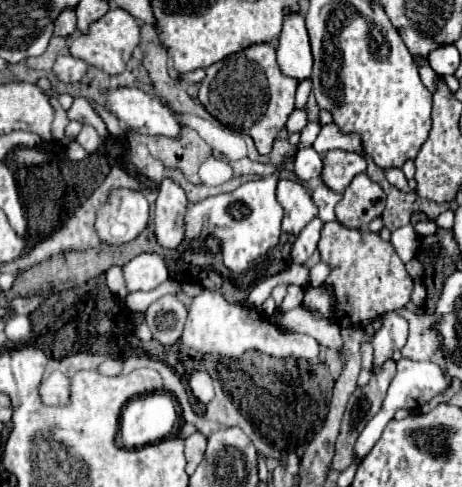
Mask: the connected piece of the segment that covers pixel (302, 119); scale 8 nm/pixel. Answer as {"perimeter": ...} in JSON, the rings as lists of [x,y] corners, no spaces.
{"perimeter":[[[300,109],[300,111],[292,111],[292,115],[288,117],[288,123],[286,123],[286,131],[292,135],[292,133],[300,133],[304,127],[306,127],[306,111]]]}

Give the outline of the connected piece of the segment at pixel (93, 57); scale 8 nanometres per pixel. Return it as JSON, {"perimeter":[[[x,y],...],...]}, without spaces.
{"perimeter":[[[110,9],[100,21],[90,25],[88,33],[74,37],[70,53],[86,61],[88,65],[102,69],[108,75],[120,75],[126,69],[126,63],[132,57],[132,51],[138,47],[138,43],[140,43],[140,23],[124,9]]]}

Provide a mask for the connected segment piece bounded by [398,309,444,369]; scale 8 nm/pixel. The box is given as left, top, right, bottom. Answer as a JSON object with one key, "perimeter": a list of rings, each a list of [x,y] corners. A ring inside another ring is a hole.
{"perimeter":[[[400,309],[398,313],[402,313],[402,317],[406,317],[408,331],[410,331],[408,343],[400,351],[402,357],[414,359],[414,361],[434,361],[444,369],[444,359],[442,359],[444,353],[440,351],[440,345],[438,345],[438,331],[428,321],[428,319],[432,319],[430,315],[434,314],[416,315],[408,309]]]}

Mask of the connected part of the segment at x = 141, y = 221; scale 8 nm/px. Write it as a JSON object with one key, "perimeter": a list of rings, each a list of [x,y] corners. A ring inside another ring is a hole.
{"perimeter":[[[112,189],[96,213],[96,233],[102,243],[124,245],[148,223],[148,201],[140,191]]]}

